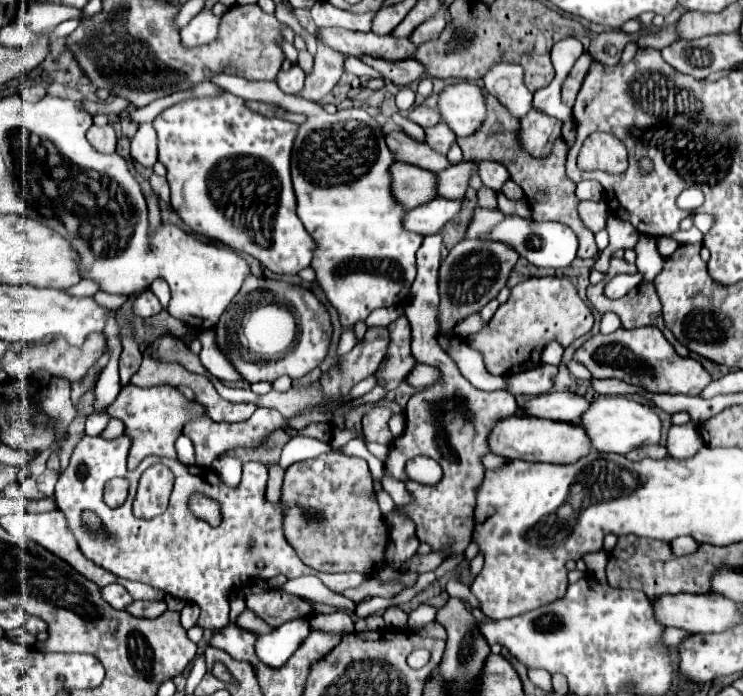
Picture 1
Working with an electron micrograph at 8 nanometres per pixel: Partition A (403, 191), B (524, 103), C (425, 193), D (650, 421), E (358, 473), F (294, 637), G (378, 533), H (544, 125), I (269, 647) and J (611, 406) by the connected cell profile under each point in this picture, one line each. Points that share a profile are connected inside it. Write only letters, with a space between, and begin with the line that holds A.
A C
B
D J
E G
F I
H

